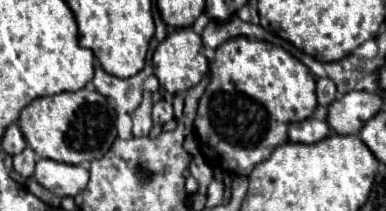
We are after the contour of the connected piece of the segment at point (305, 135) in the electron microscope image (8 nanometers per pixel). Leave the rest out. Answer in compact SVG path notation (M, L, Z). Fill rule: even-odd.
M318 106L316 112L309 119L299 121L299 123L291 123L289 133L287 133L289 141L293 141L293 143L317 143L317 141L325 139L331 133L326 116L327 108Z

